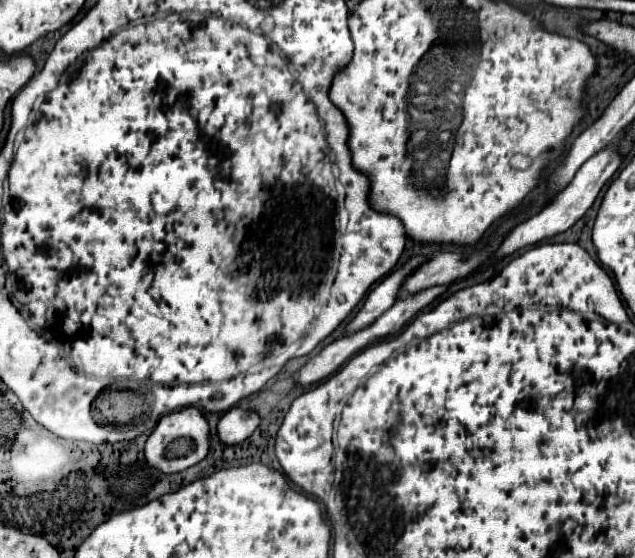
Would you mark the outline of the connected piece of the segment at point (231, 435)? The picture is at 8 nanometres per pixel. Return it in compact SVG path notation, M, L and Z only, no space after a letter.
M233 407L229 409L217 423L217 437L223 445L239 445L243 443L247 437L251 437L251 433L257 429L259 425L259 417L251 411L245 411L241 407Z

